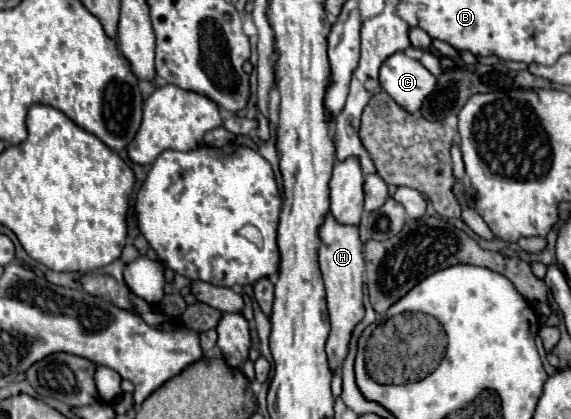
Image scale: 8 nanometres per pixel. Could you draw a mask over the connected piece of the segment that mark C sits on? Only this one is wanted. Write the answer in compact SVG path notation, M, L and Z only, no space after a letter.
M395 52L381 64L379 82L383 90L407 112L417 112L421 108L421 100L425 100L425 96L433 92L433 84L437 84L433 74L405 52Z

